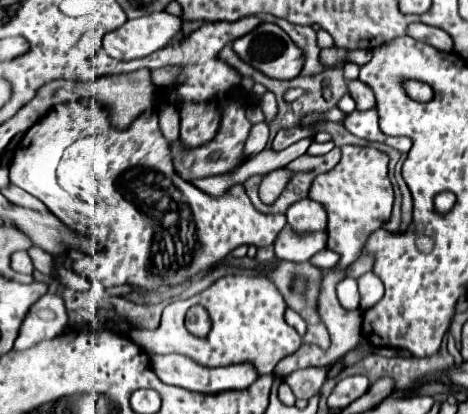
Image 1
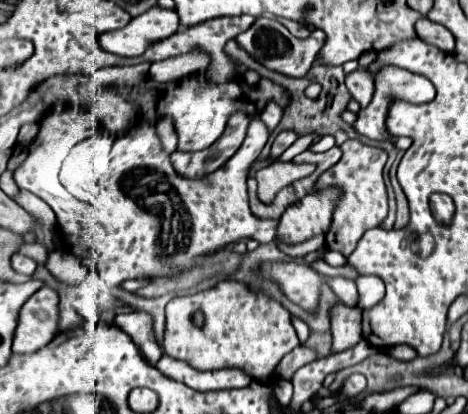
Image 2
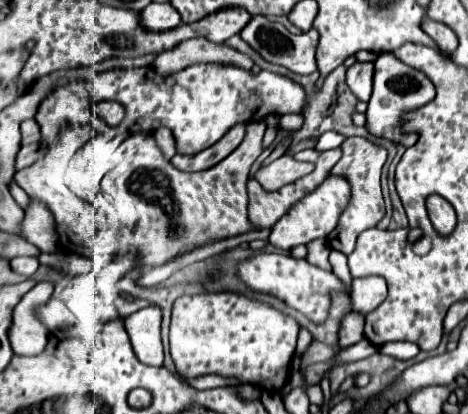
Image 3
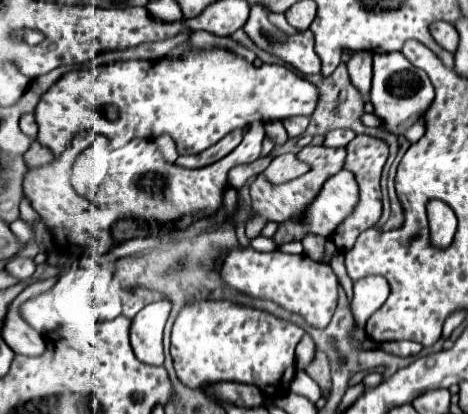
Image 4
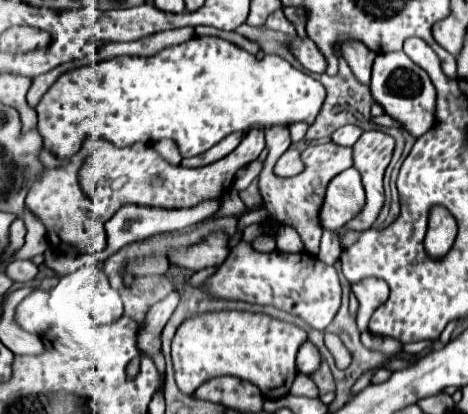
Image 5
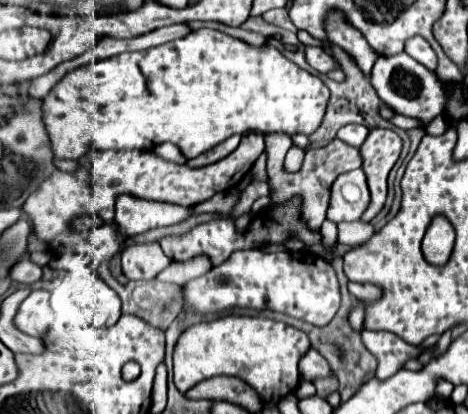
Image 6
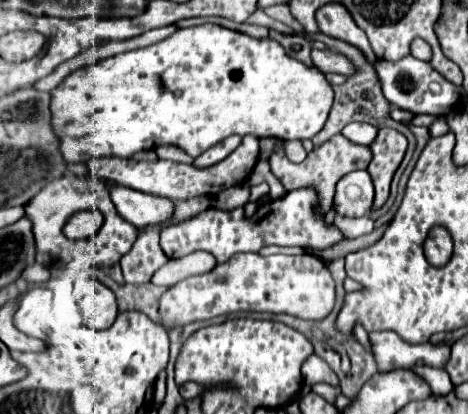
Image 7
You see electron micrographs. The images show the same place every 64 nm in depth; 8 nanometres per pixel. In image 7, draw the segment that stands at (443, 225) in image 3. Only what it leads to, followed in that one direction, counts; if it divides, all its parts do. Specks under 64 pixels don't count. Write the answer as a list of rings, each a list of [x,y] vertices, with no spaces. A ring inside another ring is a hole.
[[[434,228],[428,242],[424,242],[424,254],[432,266],[444,266],[452,256],[452,238],[444,228]]]

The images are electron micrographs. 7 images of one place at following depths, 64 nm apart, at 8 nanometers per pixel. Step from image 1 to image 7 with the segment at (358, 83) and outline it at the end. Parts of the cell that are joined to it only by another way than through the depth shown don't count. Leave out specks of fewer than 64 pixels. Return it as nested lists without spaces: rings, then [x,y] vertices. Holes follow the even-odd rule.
[[[330,2],[330,4],[324,4],[322,8],[318,8],[316,22],[324,34],[348,40],[350,44],[356,44],[362,52],[366,52],[366,56],[370,60],[376,58],[376,56],[372,56],[372,48],[368,44],[368,38],[364,36],[364,32],[360,32],[360,28],[352,20],[350,12],[342,4]]]

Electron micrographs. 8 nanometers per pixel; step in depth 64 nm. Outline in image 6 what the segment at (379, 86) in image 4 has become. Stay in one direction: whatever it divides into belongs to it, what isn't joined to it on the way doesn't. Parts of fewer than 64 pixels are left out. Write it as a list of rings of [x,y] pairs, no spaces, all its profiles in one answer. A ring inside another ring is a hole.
[[[404,52],[400,56],[388,56],[388,58],[380,56],[372,68],[372,84],[384,104],[388,104],[398,114],[420,118],[424,126],[438,114],[444,114],[444,106],[450,98],[444,82],[432,70],[428,70],[424,64],[416,62]]]

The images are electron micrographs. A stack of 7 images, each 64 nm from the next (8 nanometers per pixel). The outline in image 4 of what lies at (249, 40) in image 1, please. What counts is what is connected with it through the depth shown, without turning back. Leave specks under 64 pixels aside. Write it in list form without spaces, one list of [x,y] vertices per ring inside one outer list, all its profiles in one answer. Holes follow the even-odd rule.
[[[254,4],[250,8],[250,18],[244,24],[246,34],[264,50],[276,54],[286,64],[294,66],[302,74],[320,74],[322,62],[314,52],[312,32],[300,32],[286,36],[268,22],[269,12],[264,4]]]

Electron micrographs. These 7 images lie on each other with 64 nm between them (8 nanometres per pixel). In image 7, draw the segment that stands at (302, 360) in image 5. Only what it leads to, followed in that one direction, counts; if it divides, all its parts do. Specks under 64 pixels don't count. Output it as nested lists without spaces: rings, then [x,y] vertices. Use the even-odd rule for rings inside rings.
[[[310,356],[304,362],[301,372],[303,382],[310,387],[319,382],[328,382],[330,386],[338,386],[336,374],[328,366],[324,366],[324,362],[320,358],[316,358],[316,356]]]

